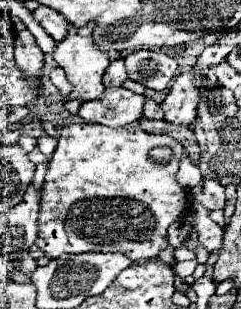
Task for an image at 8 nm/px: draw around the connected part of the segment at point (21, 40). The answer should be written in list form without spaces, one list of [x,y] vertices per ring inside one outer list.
[[[28,30],[16,34],[16,66],[30,78],[42,76],[44,52],[38,48],[34,36]]]

